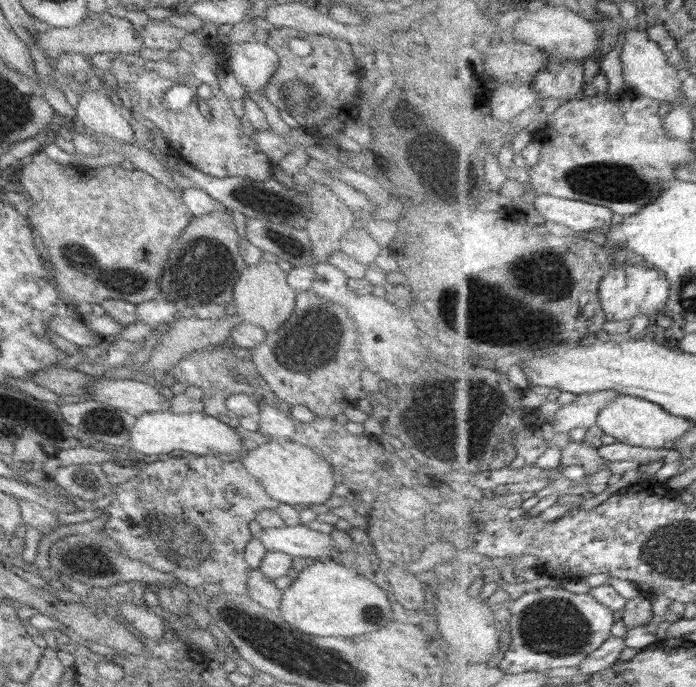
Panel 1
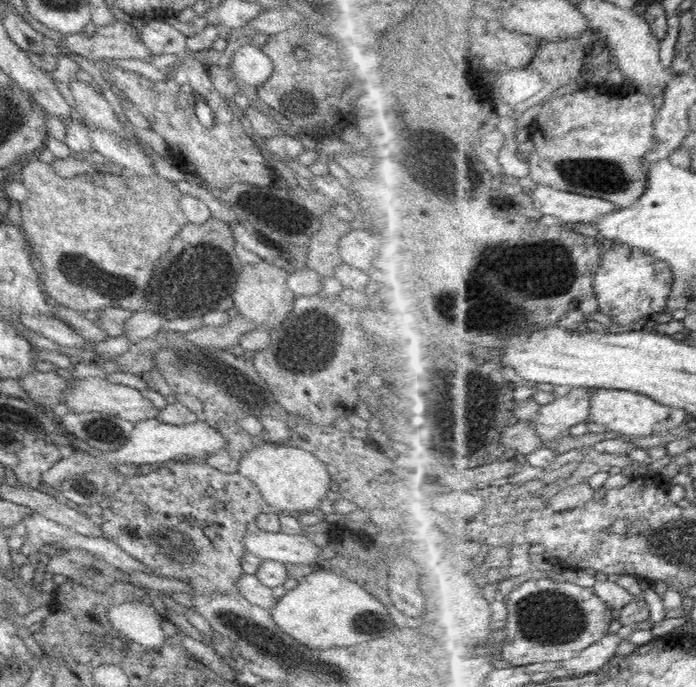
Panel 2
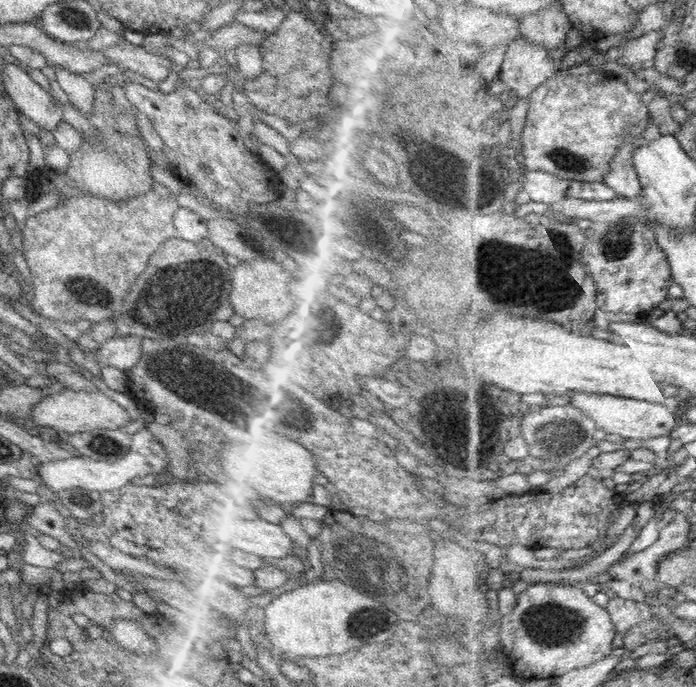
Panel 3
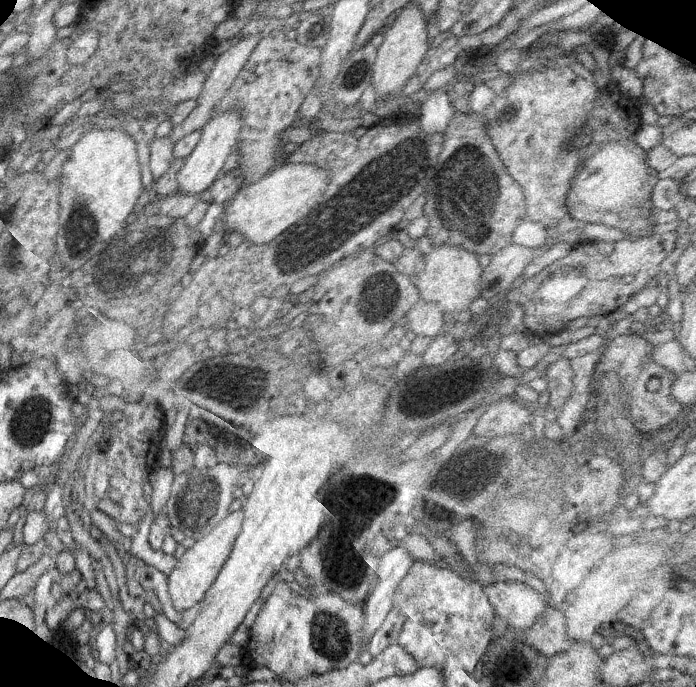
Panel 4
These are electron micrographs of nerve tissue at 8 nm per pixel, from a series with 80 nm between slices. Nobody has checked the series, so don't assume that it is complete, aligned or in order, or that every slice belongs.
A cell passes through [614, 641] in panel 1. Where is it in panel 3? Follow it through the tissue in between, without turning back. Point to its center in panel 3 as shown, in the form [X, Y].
[588, 680]

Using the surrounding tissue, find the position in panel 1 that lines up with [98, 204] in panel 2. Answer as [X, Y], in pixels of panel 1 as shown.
[96, 197]

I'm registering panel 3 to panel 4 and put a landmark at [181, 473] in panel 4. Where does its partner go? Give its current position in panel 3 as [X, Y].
[537, 464]

